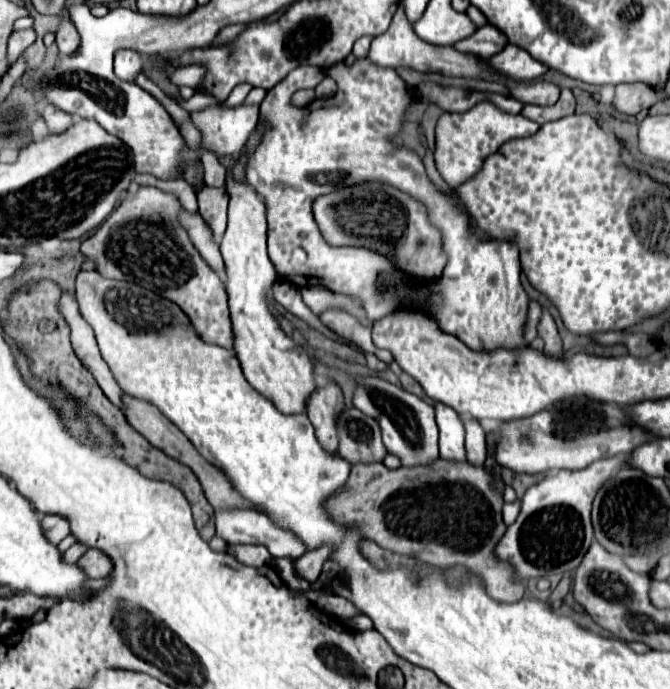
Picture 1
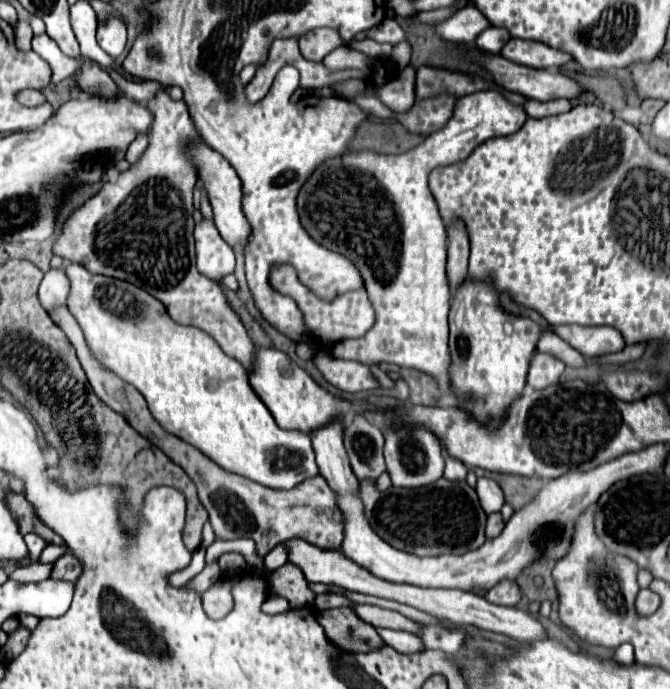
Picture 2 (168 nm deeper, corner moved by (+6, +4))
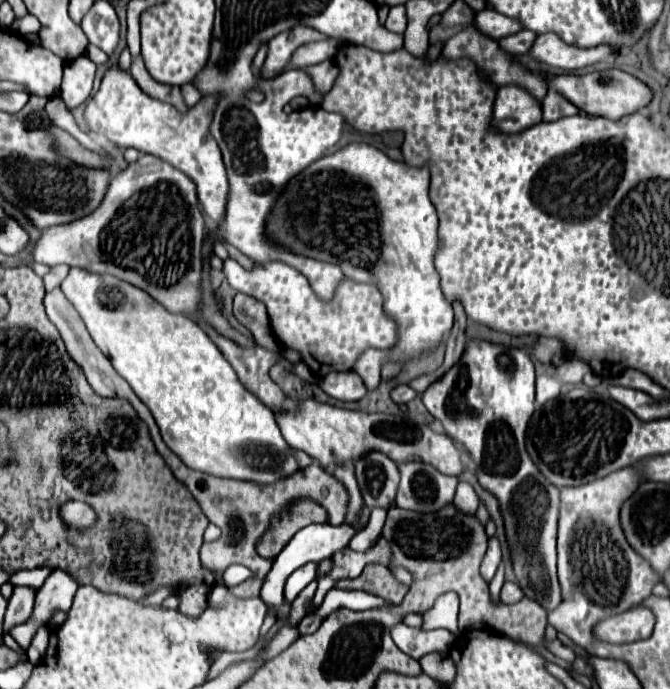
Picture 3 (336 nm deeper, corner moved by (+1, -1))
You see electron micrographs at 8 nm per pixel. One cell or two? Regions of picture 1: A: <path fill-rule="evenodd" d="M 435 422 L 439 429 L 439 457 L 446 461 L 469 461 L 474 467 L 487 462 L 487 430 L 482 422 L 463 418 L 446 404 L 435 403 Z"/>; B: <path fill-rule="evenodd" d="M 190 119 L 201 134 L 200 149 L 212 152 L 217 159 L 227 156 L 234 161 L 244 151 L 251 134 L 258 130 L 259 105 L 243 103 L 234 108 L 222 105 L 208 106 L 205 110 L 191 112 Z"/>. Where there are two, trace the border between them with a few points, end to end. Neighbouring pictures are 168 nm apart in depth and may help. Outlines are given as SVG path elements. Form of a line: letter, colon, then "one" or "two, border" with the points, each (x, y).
A: two, border (464, 418), (462, 424), (467, 460)
B: one

